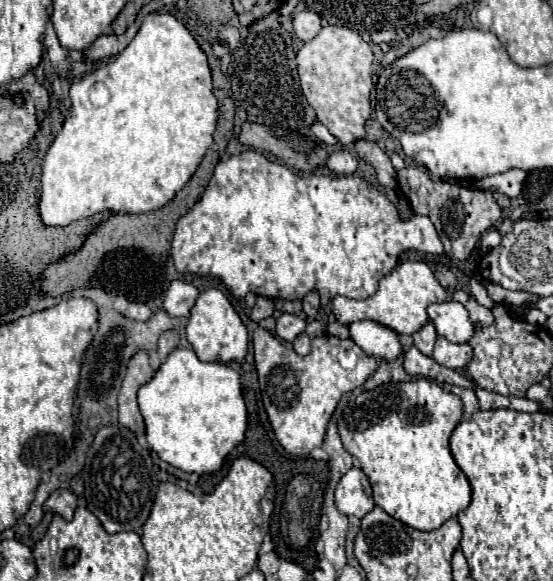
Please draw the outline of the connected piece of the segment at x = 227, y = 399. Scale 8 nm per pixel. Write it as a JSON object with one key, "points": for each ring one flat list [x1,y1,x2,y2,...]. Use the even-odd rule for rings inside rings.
{"points":[[176,348,154,378,138,390,138,404,146,422,146,440,150,448,158,452,164,462,184,472,210,474,220,470,224,458,244,440,244,432,248,428,248,410,242,398,240,374,228,364,202,362,194,350,186,348]]}

